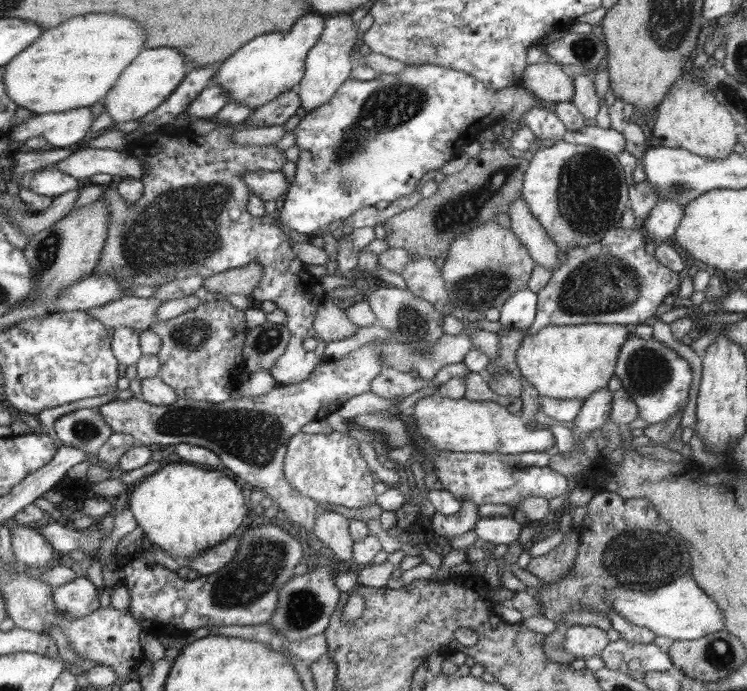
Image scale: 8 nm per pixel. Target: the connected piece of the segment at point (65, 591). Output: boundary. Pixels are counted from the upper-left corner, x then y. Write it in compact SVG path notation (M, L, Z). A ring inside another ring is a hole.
M84 576L54 587L51 597L55 601L57 612L61 612L68 620L88 616L100 607L98 589Z

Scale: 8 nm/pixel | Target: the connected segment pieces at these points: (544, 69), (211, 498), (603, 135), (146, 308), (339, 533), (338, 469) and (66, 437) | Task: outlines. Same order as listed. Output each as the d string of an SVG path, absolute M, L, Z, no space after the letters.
M552 62L530 64L523 73L523 83L527 89L540 101L553 105L558 102L571 103L575 94L575 85L572 78L563 72L560 65Z
M166 462L158 472L131 487L128 500L137 526L144 530L147 543L158 547L183 566L187 558L232 538L248 508L242 488L220 470L200 470L189 463Z
M585 126L573 132L574 142L583 145L592 145L603 151L619 155L625 150L626 139L621 132L609 127L607 129L595 126Z
M124 295L104 306L91 308L87 313L98 319L110 331L127 326L141 332L148 330L150 325L156 322L155 312L162 303L153 296L143 299Z
M320 510L315 519L314 535L324 546L332 550L338 561L353 558L352 540L349 532L349 519L335 511Z
M335 431L312 435L300 432L291 438L286 450L283 468L288 481L302 496L315 500L320 508L322 504L364 508L376 502L372 488L374 476L351 437Z
M80 408L56 419L54 430L64 446L80 448L89 456L96 455L113 434L96 408Z

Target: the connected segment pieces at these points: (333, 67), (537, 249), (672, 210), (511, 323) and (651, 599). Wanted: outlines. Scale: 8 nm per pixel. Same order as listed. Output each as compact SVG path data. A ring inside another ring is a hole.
M350 12L338 13L326 21L326 27L319 42L308 52L306 60L306 74L297 89L301 102L301 112L309 113L323 106L331 100L342 84L351 78L355 63L352 60L352 52L356 52L356 40L359 30L352 22Z
M522 197L520 201L514 201L510 208L511 211L508 214L511 220L511 231L516 233L537 264L546 270L554 270L560 261L558 245L548 236L538 219L530 213Z
M676 200L658 202L648 218L641 222L648 240L655 240L658 243L670 241L684 216L684 210L686 205L680 205Z
M529 288L520 289L500 307L499 323L504 329L527 329L537 311L537 293Z
M690 571L670 584L655 589L637 591L626 587L613 588L607 592L605 603L628 622L647 628L656 636L665 636L672 642L698 640L711 632L726 628L726 620L719 605L699 587Z

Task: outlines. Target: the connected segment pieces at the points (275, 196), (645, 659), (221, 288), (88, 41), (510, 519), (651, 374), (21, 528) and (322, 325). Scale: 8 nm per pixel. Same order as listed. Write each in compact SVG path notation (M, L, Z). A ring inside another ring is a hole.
M255 170L245 172L243 181L251 189L252 194L266 201L281 201L286 190L286 177L282 171Z
M618 639L612 641L604 650L600 653L600 658L604 662L606 668L626 672L629 670L638 670L638 672L654 672L654 671L674 671L673 662L669 657L669 654L663 652L660 647L655 643L649 642L648 644L628 642L624 639Z
M250 263L246 266L231 268L218 275L205 277L203 286L208 293L225 296L229 294L242 294L248 296L261 281L263 266L261 264Z
M86 14L50 28L4 68L8 98L30 112L46 114L90 107L104 96L144 48L144 34L124 16Z
M490 516L478 519L473 529L478 542L491 547L500 544L510 545L518 541L524 525L516 522L513 516Z
M634 335L626 339L619 350L615 373L622 382L621 388L629 392L634 404L638 405L638 418L648 422L651 430L656 423L678 415L688 406L688 392L694 378L692 368L680 354L655 338L645 340Z
M16 524L10 530L12 551L17 562L30 568L50 566L54 558L54 548L38 533L37 527Z
M328 297L321 304L319 312L315 315L315 331L316 339L322 339L328 342L344 340L359 329L357 324L354 324L344 308L336 305L336 300Z

